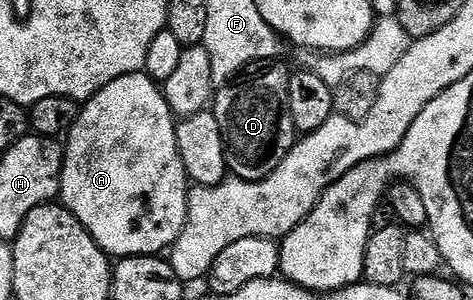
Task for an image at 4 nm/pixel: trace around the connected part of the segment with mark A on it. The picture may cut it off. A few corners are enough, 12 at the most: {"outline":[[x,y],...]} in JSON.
{"outline":[[144,71],[80,106],[60,204],[110,258],[179,239],[191,182]]}

